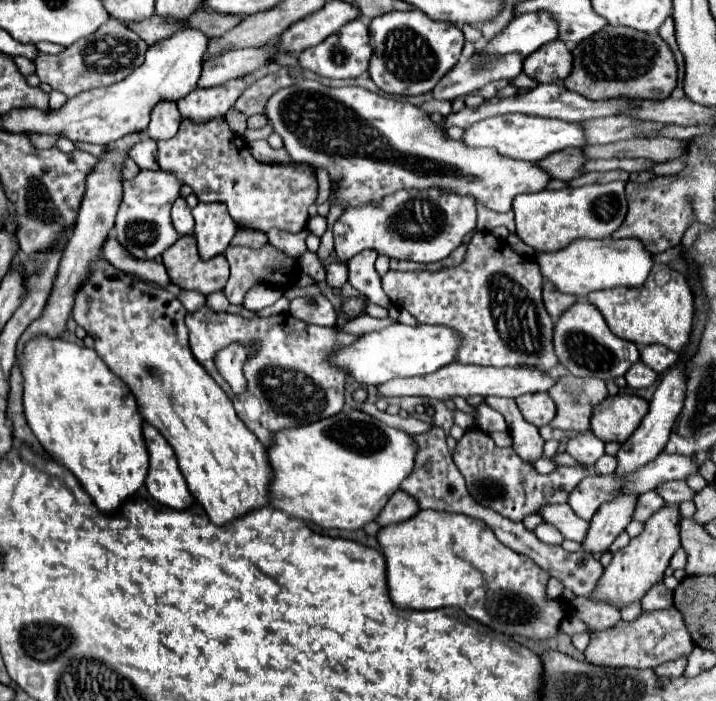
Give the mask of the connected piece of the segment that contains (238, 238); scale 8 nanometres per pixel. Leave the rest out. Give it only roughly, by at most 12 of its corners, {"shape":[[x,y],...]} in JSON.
{"shape":[[239,228],[231,244],[261,248],[267,236],[259,230]]}

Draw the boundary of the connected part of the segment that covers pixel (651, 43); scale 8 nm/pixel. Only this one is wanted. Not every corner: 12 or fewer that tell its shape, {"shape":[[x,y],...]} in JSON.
{"shape":[[605,26],[577,44],[565,88],[589,100],[667,98],[673,50]]}

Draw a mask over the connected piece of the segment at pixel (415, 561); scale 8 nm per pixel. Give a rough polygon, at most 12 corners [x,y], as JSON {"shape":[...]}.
{"shape":[[419,510],[375,538],[399,608],[551,638],[567,602],[491,528]]}

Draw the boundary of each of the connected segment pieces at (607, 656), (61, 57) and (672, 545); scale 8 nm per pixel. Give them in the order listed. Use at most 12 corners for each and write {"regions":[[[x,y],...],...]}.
{"regions":[[[677,608],[591,632],[591,664],[657,668],[689,656]],[[117,18],[35,74],[73,98],[127,78],[147,44]],[[663,506],[613,554],[589,600],[641,602],[679,542],[679,508]]]}

